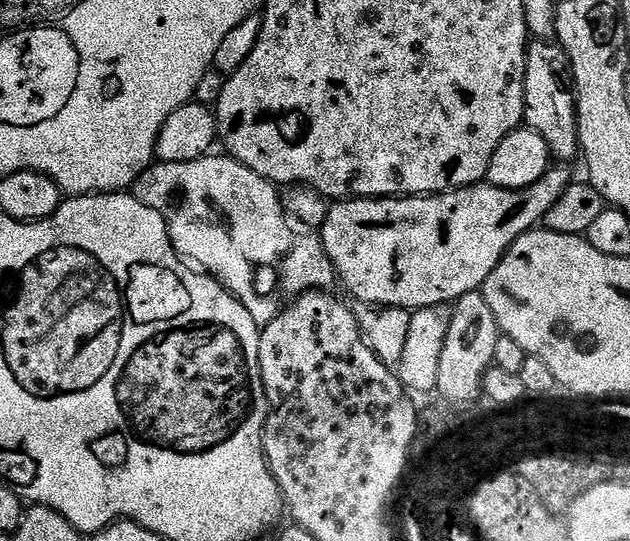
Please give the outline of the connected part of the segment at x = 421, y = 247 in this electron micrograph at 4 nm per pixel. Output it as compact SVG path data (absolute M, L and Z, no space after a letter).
M564 164L553 165L534 184L525 190L507 190L491 184L463 186L461 190L448 190L444 194L425 194L423 196L397 196L394 198L350 198L337 201L327 207L327 214L322 226L319 227L318 237L324 245L326 256L330 256L330 264L336 270L339 285L345 286L360 302L369 302L372 308L395 308L397 310L421 310L427 306L442 306L455 304L466 292L474 292L483 287L484 281L494 272L496 265L504 258L506 251L528 230L539 227L552 206L558 202L563 192L574 182L574 176Z

